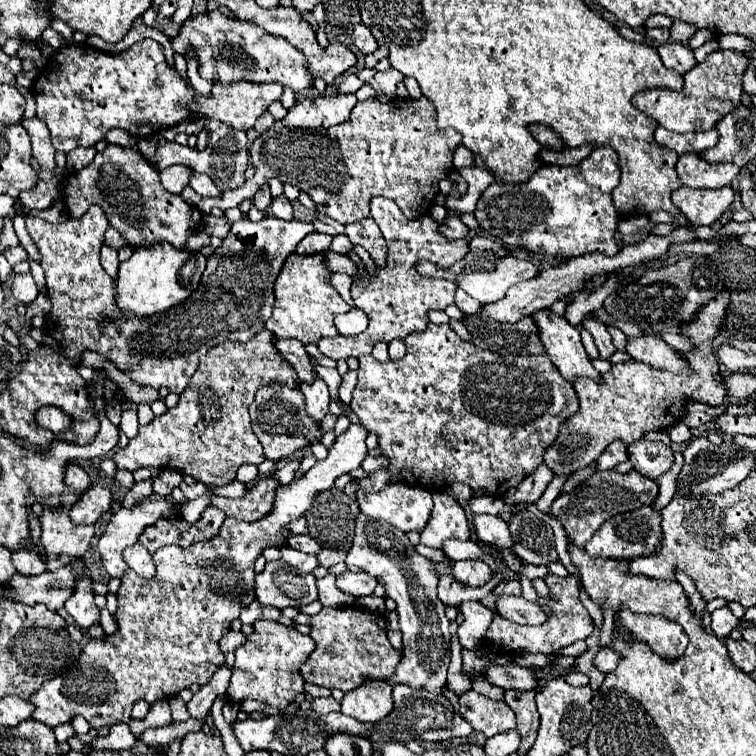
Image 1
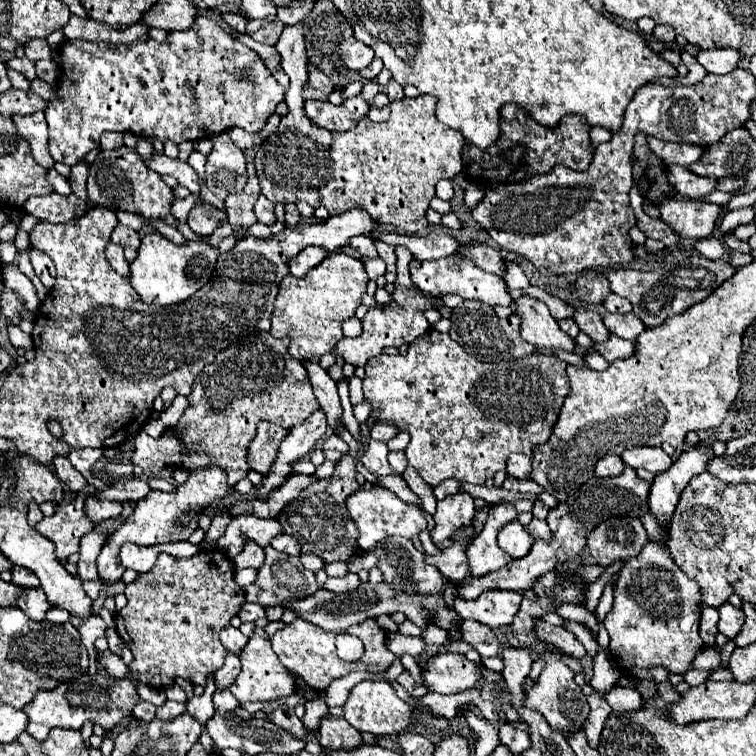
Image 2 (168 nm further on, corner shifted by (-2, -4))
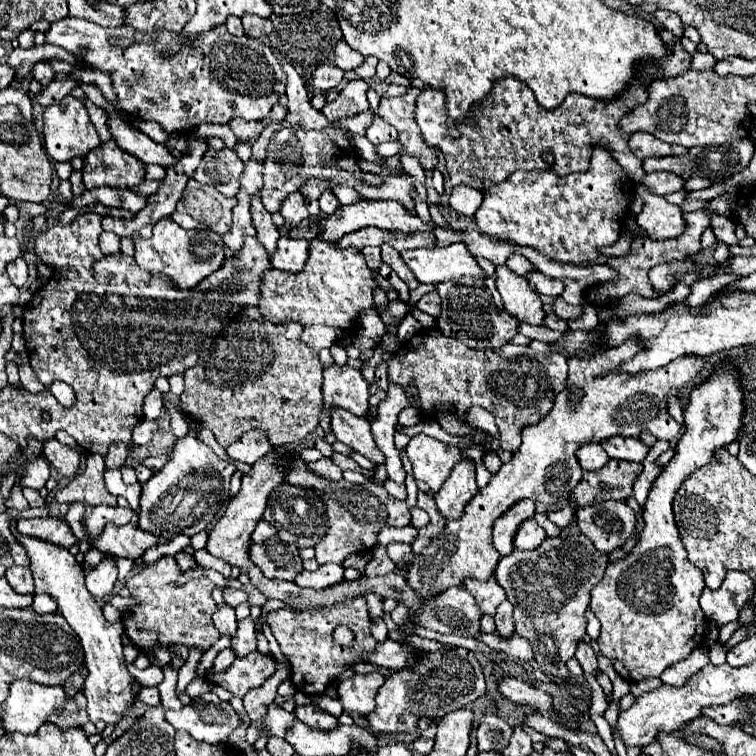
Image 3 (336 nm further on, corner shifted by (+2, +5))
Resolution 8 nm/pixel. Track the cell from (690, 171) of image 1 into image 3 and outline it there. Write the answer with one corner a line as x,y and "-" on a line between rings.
652,172
652,174
644,176
642,184
646,188
652,188
652,192
656,192
660,196
666,196
666,194
682,190
686,180
682,176
676,176
674,172

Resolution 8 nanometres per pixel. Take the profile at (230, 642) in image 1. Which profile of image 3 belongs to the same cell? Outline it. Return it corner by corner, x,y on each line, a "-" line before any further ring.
218,606
218,610
214,612
212,616
214,620
214,626
220,634
228,634
228,636
234,636
236,634
236,616
234,616
234,608
230,606

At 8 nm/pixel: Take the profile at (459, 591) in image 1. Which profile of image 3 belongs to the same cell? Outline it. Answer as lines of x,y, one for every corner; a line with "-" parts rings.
610,460
604,468
600,470
592,470
592,472
584,472
580,484
572,490
570,500
576,504
576,510
592,506
592,504
600,504
604,500
620,500
626,502
632,496
632,484
634,478
642,472
642,464
638,462
626,462
626,460

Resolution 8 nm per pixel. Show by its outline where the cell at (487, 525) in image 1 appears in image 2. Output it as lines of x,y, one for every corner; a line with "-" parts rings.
512,521
510,525
506,525
500,533
498,533
498,545
510,553
514,559
526,557
530,547
532,547
534,539
532,535
526,531
524,525
520,525
518,521

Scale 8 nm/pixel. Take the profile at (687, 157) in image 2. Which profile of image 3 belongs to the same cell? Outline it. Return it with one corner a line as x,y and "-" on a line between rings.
636,132
630,138
632,140
628,140
628,146
640,160
648,156
684,156
684,152
688,152
684,146
662,142
648,132

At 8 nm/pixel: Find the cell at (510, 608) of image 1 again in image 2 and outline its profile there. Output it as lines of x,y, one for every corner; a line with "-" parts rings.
540,621
540,623
536,623
536,625
538,625
536,635
538,635
542,641
560,647
560,649
562,649
568,657
572,657
572,659
582,659
582,657
586,657
586,649
584,649
582,643
574,637
574,633
570,633
568,629
564,629
564,627
554,627
554,625
546,623
546,621

